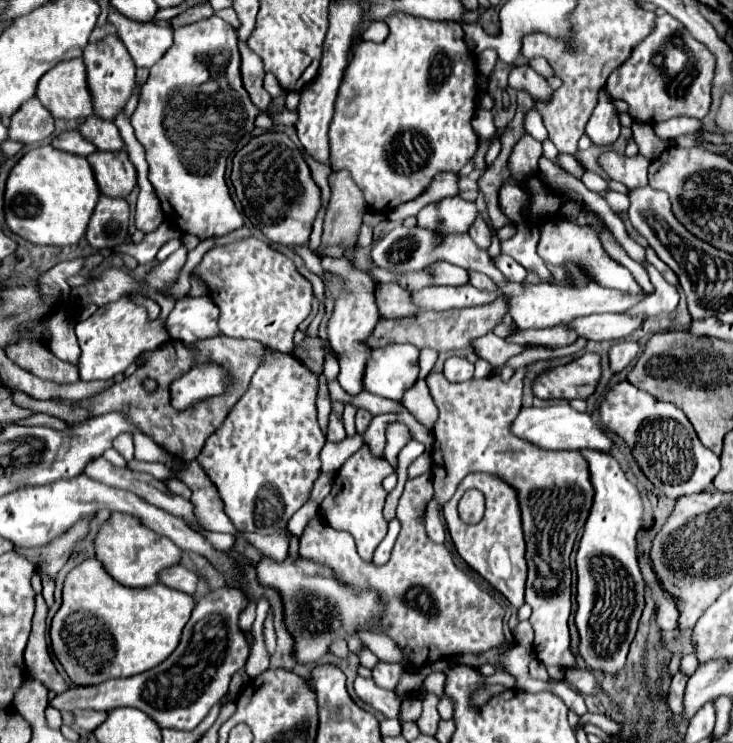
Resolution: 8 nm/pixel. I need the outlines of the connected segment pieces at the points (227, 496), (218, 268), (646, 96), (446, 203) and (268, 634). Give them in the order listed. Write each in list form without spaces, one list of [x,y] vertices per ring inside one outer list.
[[[273,354],[255,372],[249,390],[231,408],[225,422],[211,434],[203,450],[197,456],[199,466],[217,486],[225,504],[225,514],[231,518],[237,530],[275,534],[287,528],[289,518],[307,502],[313,482],[319,476],[321,460],[319,452],[325,444],[325,436],[317,424],[317,392],[319,376],[305,368],[291,354]]]
[[[249,236],[229,246],[211,248],[193,270],[193,276],[207,286],[209,298],[219,308],[219,330],[225,336],[253,338],[279,352],[293,350],[293,334],[309,316],[315,294],[311,282],[299,274],[291,258]]]
[[[673,16],[655,18],[653,32],[643,38],[631,56],[607,78],[607,92],[629,104],[629,114],[639,122],[663,122],[675,116],[703,118],[711,102],[711,80],[715,58],[709,50],[691,38],[691,34]]]
[[[449,196],[435,204],[427,204],[417,214],[417,226],[437,230],[437,234],[467,234],[475,218],[475,202],[467,202],[459,196]]]
[[[267,612],[267,618],[263,622],[263,642],[267,648],[267,654],[273,656],[275,652],[275,628],[273,628],[273,612]]]

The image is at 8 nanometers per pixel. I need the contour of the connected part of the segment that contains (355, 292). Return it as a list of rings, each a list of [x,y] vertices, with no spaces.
[[[345,256],[343,258],[323,258],[321,260],[323,264],[323,270],[329,272],[331,276],[339,278],[341,280],[341,294],[337,296],[335,300],[335,308],[333,308],[333,314],[327,322],[327,334],[329,334],[329,342],[331,346],[341,354],[341,372],[339,372],[339,384],[343,386],[343,390],[347,394],[359,394],[363,388],[361,388],[361,378],[363,378],[363,368],[365,368],[365,362],[369,358],[369,350],[365,346],[365,338],[371,334],[373,326],[377,324],[379,320],[379,310],[377,310],[377,304],[375,304],[375,282],[373,278],[359,270],[351,260],[347,260]]]

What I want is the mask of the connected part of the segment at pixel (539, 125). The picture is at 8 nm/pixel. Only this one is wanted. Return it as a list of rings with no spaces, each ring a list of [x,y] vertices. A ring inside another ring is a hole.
[[[531,108],[531,110],[525,112],[523,126],[525,126],[525,132],[531,134],[531,136],[533,136],[535,140],[539,140],[539,142],[547,138],[547,130],[545,130],[543,120],[541,120],[541,116],[539,116],[539,112],[537,112],[535,108]]]

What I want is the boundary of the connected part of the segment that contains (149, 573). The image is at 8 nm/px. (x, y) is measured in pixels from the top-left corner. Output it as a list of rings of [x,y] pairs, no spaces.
[[[115,512],[105,520],[93,540],[95,544],[95,558],[103,564],[103,568],[123,586],[143,588],[157,584],[157,574],[163,568],[169,568],[179,562],[181,550],[165,536],[155,534],[153,530],[145,528],[137,518],[129,514]]]

